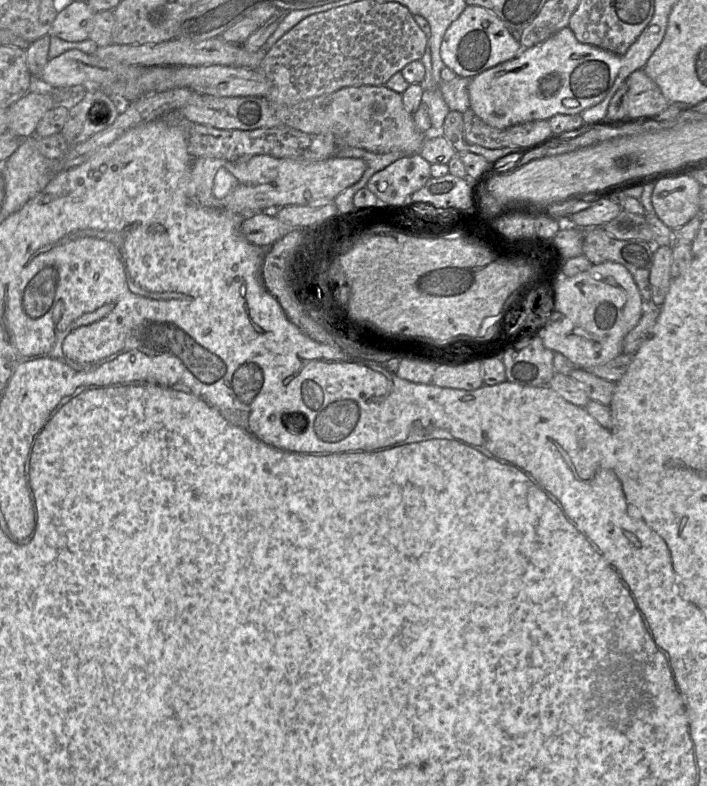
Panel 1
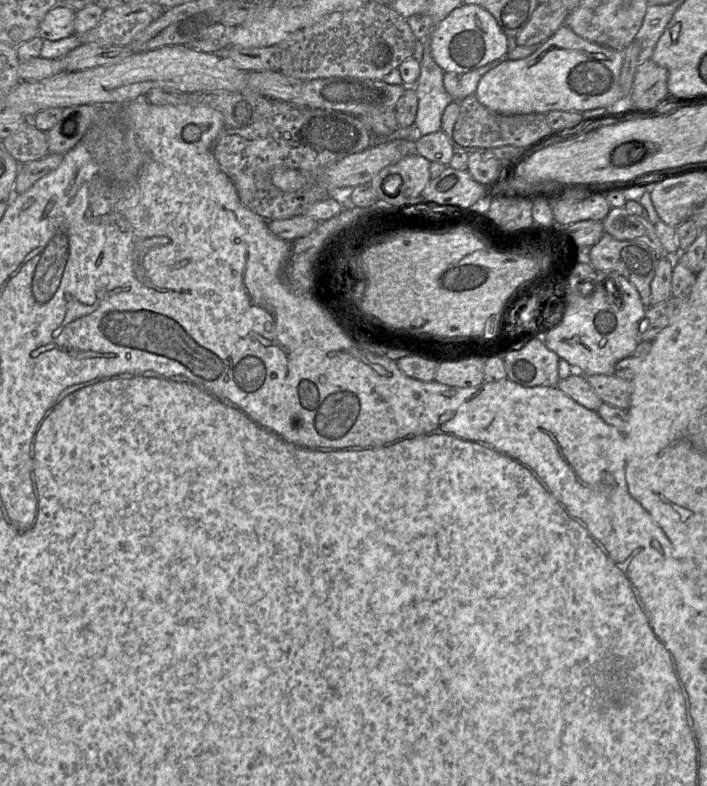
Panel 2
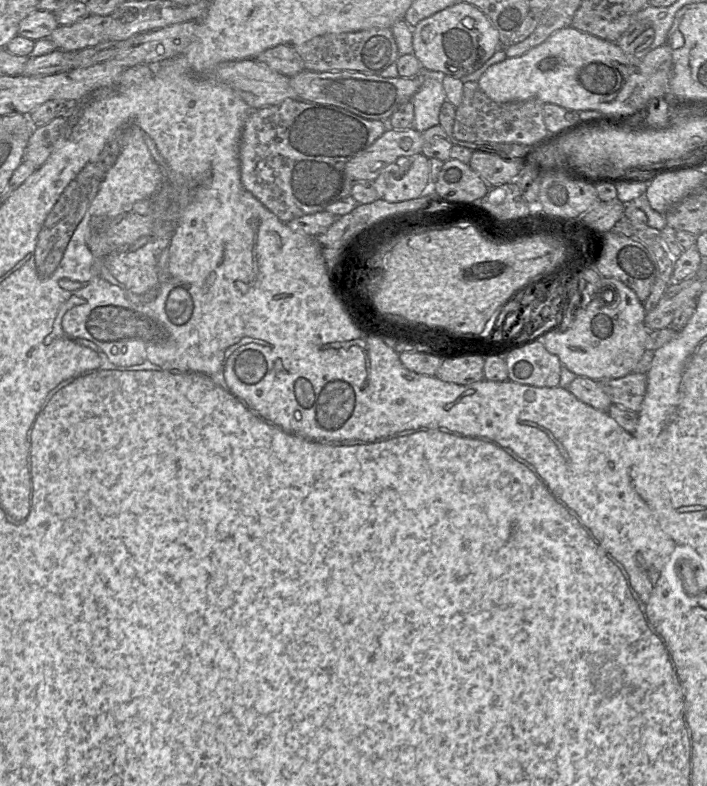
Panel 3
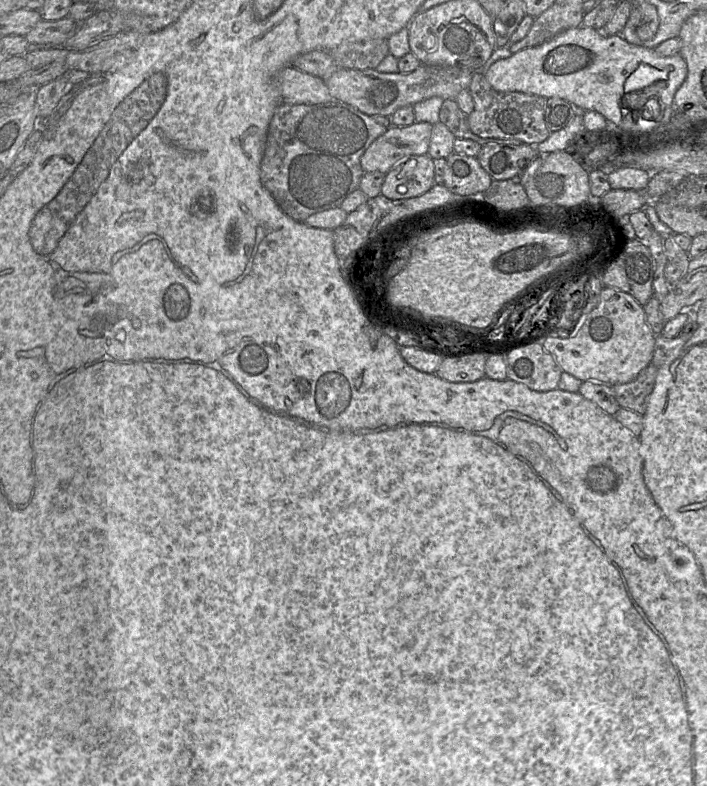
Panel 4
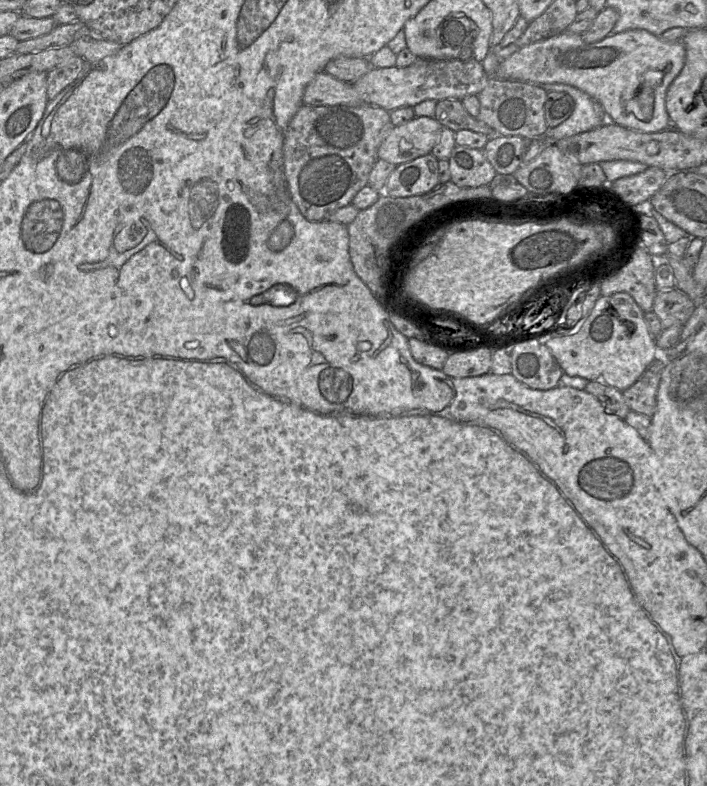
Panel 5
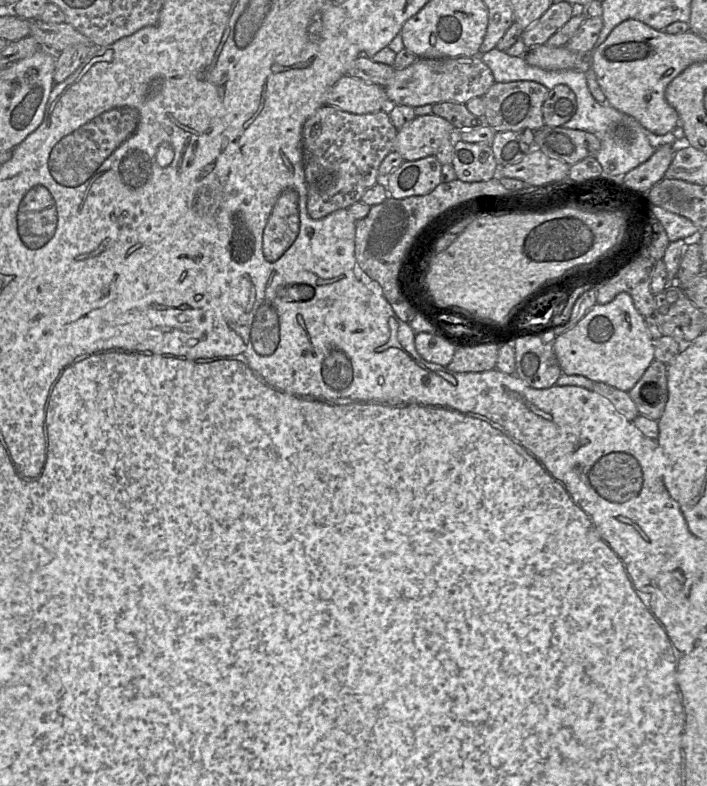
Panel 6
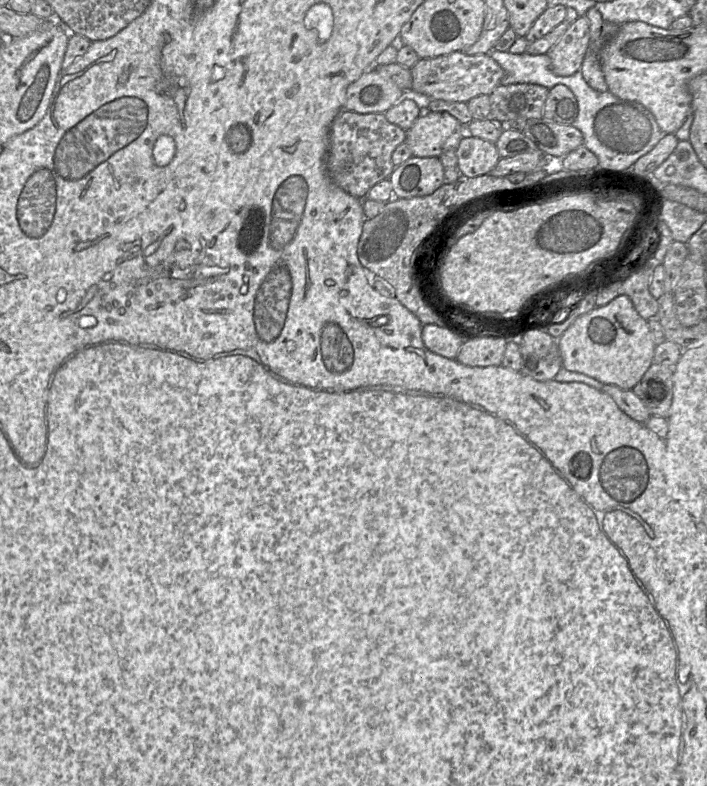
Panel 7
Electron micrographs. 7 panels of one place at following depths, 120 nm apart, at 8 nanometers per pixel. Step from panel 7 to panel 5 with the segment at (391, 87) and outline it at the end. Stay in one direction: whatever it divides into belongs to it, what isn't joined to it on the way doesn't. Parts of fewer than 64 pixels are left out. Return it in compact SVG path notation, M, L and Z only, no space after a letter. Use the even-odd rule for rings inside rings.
M323 71L305 88L302 103L311 106L360 106L363 101L353 83L343 82Z

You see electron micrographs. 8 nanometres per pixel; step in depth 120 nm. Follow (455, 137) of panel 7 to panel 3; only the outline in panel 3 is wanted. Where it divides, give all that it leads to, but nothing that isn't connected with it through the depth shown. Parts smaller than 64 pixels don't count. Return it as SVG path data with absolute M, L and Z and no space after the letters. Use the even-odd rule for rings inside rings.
M413 127L387 129L369 147L352 157L345 166L345 173L353 182L372 180L399 157L421 153L422 132Z

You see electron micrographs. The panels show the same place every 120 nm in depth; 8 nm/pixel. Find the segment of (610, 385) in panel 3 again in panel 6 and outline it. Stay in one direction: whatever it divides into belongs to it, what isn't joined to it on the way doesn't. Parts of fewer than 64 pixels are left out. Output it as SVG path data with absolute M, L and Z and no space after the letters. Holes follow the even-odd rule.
M654 360L627 393L639 415L658 421L668 400L667 365Z

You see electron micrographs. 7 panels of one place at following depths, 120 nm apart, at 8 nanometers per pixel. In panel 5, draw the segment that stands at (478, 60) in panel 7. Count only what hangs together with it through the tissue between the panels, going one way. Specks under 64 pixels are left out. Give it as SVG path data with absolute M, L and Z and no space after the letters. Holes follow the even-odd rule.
M418 58L407 67L371 68L353 83L353 87L363 104L390 112L397 108L414 107L425 100L462 100L469 95L478 95L486 86L488 78L481 62L473 59Z

